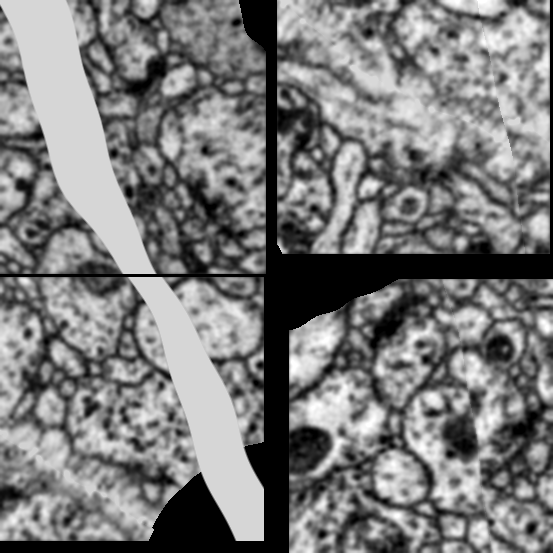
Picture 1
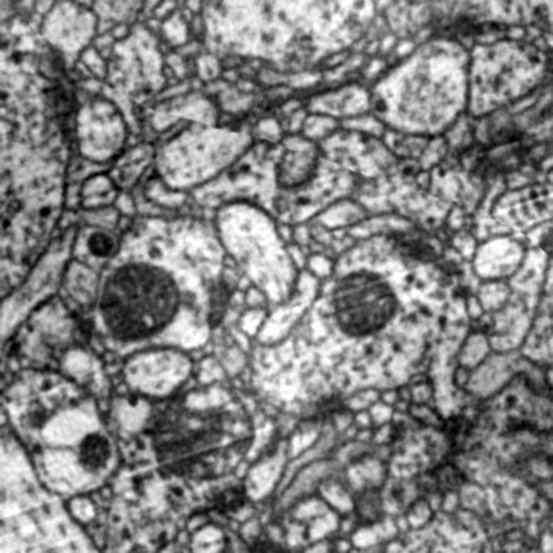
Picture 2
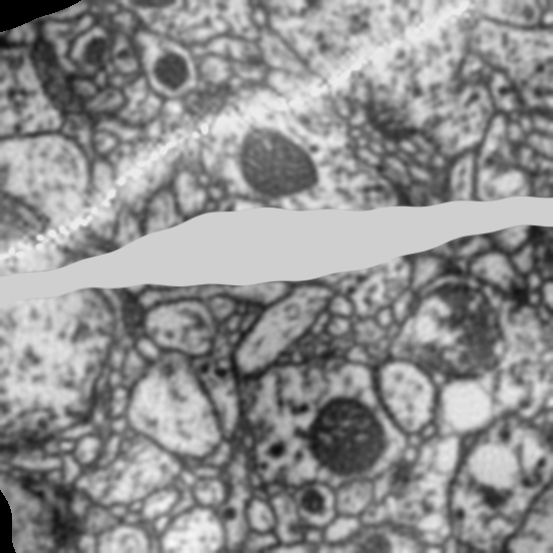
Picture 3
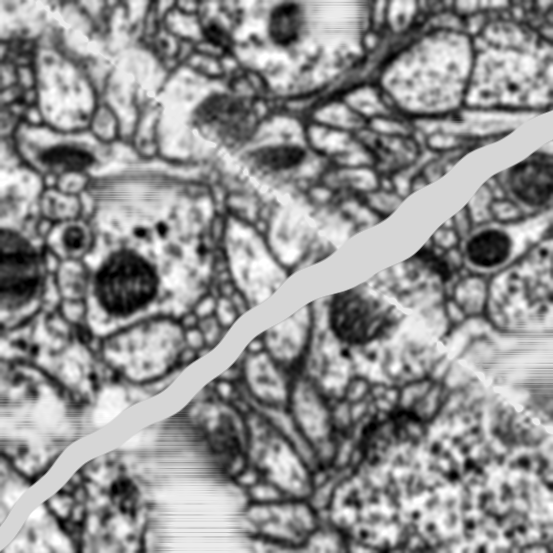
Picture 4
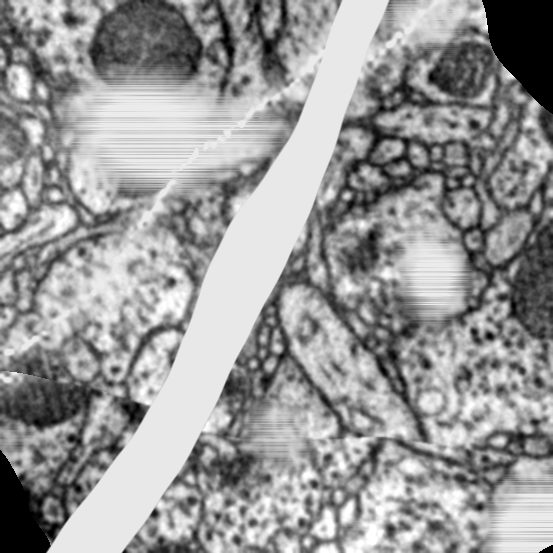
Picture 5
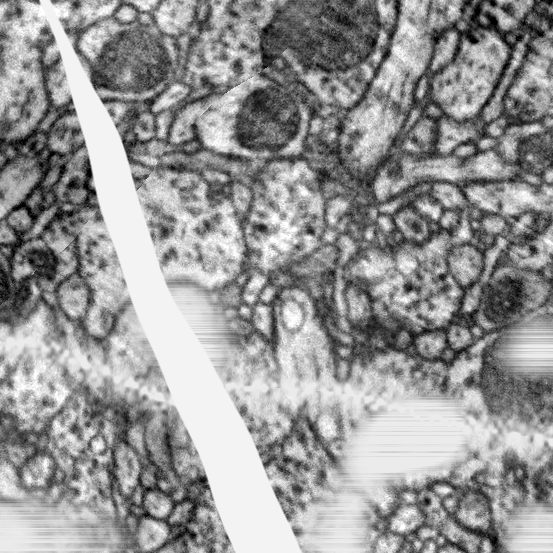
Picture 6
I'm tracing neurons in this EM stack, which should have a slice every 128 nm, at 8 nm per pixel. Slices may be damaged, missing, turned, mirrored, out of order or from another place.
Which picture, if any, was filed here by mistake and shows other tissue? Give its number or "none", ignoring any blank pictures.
none

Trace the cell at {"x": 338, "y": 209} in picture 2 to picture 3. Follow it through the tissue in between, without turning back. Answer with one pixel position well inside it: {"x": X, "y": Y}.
{"x": 192, "y": 198}

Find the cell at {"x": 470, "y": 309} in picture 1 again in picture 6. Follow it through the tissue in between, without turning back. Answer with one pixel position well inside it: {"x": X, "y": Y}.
{"x": 74, "y": 295}

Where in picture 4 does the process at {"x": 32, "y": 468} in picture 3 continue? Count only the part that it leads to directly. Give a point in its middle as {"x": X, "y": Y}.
{"x": 165, "y": 43}

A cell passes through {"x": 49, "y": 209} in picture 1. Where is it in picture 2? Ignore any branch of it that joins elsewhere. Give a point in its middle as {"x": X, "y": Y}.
{"x": 256, "y": 180}

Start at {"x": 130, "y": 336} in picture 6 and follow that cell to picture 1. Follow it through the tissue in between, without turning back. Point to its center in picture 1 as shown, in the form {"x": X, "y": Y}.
{"x": 399, "y": 480}

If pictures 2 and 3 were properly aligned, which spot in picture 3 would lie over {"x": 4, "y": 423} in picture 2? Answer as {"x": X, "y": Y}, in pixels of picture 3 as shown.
{"x": 508, "y": 530}

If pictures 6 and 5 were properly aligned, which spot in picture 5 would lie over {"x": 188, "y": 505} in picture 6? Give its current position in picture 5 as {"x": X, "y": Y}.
{"x": 340, "y": 518}

